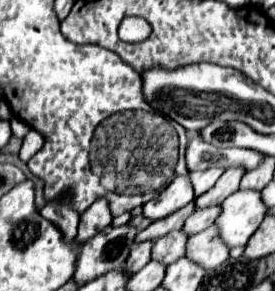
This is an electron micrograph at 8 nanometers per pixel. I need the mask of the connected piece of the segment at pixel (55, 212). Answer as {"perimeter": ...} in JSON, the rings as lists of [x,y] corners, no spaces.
{"perimeter":[[[48,201],[42,211],[42,217],[46,217],[48,221],[52,221],[66,239],[76,237],[76,227],[80,221],[80,215],[74,213],[74,209],[70,209],[70,201]]]}

